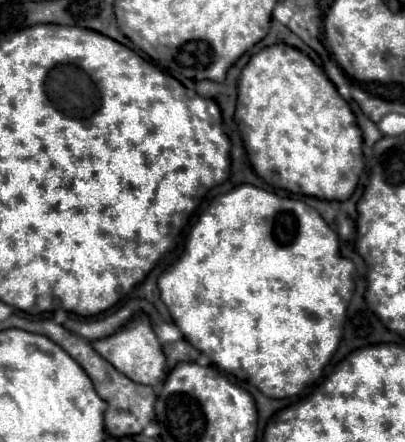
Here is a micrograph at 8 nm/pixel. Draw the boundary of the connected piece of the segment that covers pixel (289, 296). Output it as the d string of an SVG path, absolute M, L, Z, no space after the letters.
M238 185L232 191L218 195L208 209L200 215L198 223L192 227L186 247L178 261L158 279L158 289L160 289L160 299L168 307L174 323L182 331L184 339L194 345L200 353L208 355L212 363L216 363L220 369L236 375L242 381L252 383L258 387L266 397L274 399L286 399L300 395L308 385L316 383L322 377L324 367L332 359L334 351L338 349L340 337L342 337L342 325L346 317L346 307L354 291L355 267L350 259L340 257L338 251L338 235L328 227L328 223L320 217L320 213L312 207L308 207L304 201L290 199L290 197L278 197L276 193L264 191L254 185Z

